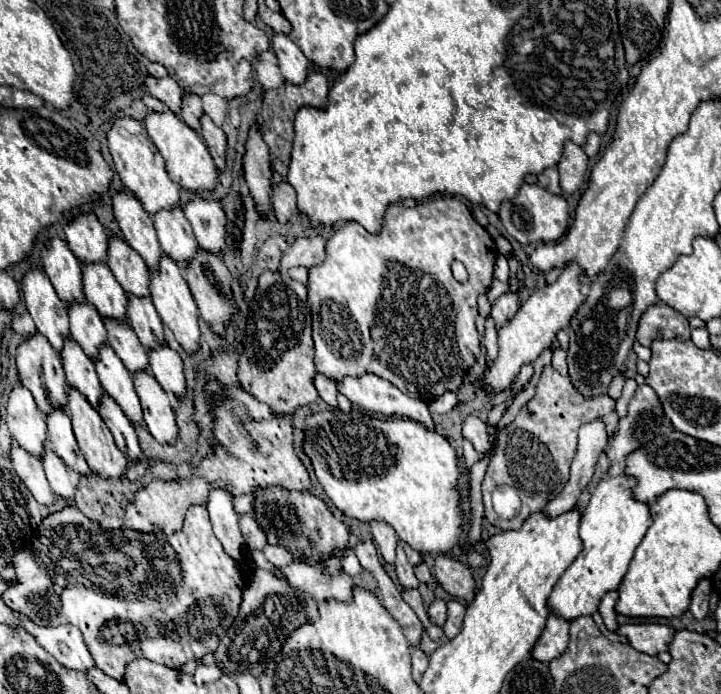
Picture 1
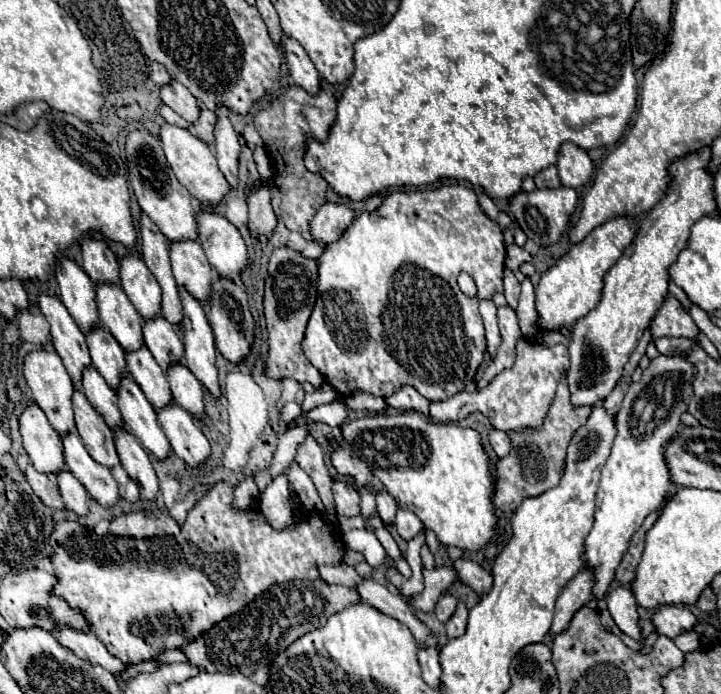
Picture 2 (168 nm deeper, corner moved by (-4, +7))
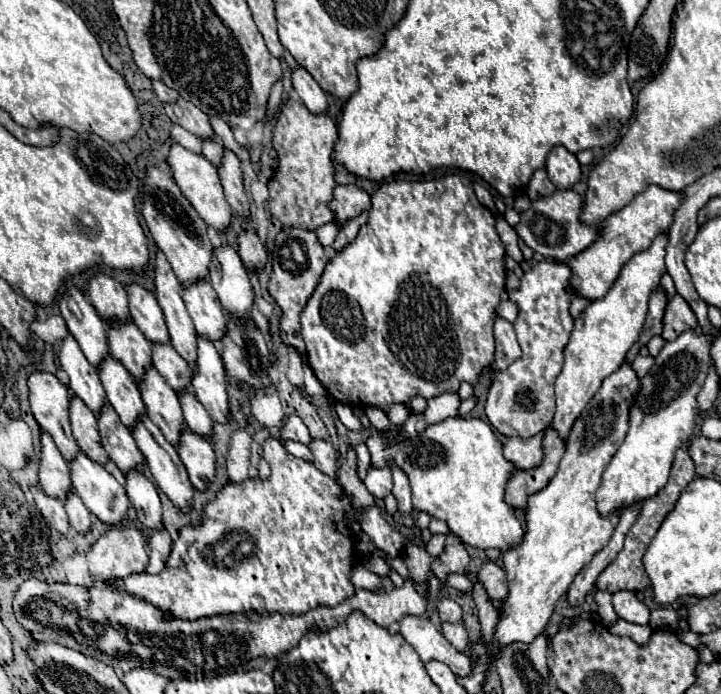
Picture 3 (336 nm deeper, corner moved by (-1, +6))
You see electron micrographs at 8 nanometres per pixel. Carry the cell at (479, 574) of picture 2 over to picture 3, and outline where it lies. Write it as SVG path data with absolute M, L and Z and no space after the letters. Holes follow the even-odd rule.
M488 561L480 567L480 573L476 577L484 585L490 599L504 601L504 597L506 597L506 573L502 573L502 567Z

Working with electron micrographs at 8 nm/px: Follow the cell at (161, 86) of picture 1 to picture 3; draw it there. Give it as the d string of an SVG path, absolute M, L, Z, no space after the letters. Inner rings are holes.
M182 97L172 103L166 103L164 109L166 109L166 115L172 119L172 123L182 125L196 137L210 137L210 133L214 133L210 127L208 115L202 113L196 105L192 105L190 101L186 101Z

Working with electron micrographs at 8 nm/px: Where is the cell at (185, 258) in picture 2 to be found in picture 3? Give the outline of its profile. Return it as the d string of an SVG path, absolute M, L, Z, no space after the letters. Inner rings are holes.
M208 279L182 285L182 301L194 321L198 335L218 341L226 333L226 313Z

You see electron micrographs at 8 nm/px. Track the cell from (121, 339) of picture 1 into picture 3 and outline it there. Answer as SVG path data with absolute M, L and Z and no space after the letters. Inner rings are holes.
M154 367L146 369L144 377L138 383L138 389L146 405L146 415L164 433L164 437L172 445L176 445L180 431L186 427L178 403L178 393L166 383L166 379Z

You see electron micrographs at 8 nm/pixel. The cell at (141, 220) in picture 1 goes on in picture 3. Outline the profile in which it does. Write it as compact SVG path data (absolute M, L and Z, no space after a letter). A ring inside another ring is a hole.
M158 249L154 261L154 285L156 285L156 299L164 311L166 327L170 333L172 347L194 367L196 361L196 329L194 323L184 307L180 297L180 283L166 259L166 255Z

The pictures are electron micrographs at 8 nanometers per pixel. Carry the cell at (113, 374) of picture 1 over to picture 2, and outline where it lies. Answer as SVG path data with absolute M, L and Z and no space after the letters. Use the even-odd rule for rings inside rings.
M129 374L123 376L121 386L117 390L117 398L125 428L137 438L137 442L147 452L151 452L157 460L165 460L171 454L171 446L157 422L157 412Z

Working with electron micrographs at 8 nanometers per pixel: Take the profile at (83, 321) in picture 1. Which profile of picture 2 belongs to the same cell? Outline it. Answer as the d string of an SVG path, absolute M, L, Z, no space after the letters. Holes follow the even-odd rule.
M95 328L89 336L87 336L87 344L91 350L91 360L93 366L97 368L97 372L103 376L103 380L117 390L121 376L127 372L127 364L125 364L125 352L123 348L117 344L117 340L105 332L103 328Z

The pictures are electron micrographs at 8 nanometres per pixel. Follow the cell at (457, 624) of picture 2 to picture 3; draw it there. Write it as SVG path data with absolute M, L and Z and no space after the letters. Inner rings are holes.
M462 621L458 623L442 623L442 635L452 643L454 649L458 649L460 653L468 647L468 633Z

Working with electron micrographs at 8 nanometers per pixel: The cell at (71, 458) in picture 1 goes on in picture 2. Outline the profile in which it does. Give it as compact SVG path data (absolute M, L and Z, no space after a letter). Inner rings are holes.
M67 434L63 438L67 470L85 486L89 496L103 508L111 508L119 502L119 486L107 466L95 462L85 450L79 434Z

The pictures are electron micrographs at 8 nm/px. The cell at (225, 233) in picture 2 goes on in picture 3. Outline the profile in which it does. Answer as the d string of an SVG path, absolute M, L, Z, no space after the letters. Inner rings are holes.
M222 243L212 251L210 283L220 303L236 317L250 317L254 291L248 281L248 271L230 243Z

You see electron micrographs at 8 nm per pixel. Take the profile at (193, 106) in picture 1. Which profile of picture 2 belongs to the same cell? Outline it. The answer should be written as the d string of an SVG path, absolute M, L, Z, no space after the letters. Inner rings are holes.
M201 106L201 116L199 116L197 124L193 124L193 130L195 130L197 138L201 138L211 148L213 148L213 128L215 128L215 122L217 122L215 112L211 112L205 106Z

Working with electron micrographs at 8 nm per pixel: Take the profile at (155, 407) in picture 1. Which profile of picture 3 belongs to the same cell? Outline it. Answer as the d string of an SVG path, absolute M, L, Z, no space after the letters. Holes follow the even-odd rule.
M182 429L178 439L178 455L190 475L190 481L196 489L204 491L206 485L214 479L214 449L210 439Z

